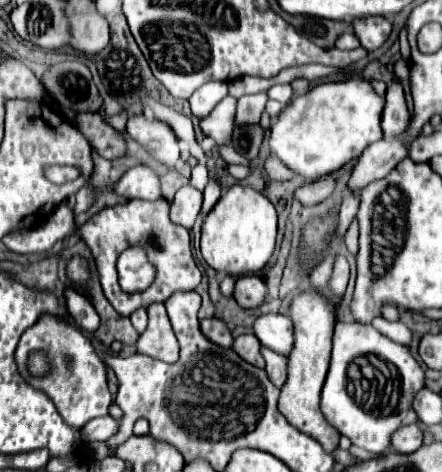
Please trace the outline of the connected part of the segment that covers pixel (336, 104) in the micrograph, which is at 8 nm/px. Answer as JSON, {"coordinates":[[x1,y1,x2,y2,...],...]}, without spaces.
{"coordinates":[[364,78,316,84,310,92,294,98,274,118,268,140,270,150,306,180,328,176,336,170,336,162,354,160,366,146,382,140,380,123,384,104,384,97,378,96]]}

